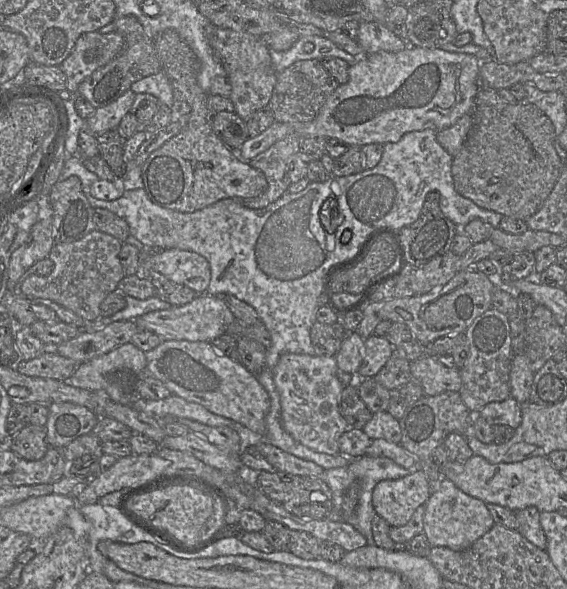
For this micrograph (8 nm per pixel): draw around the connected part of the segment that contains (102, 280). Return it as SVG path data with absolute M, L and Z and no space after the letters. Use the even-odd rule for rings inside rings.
M98 229L91 231L82 239L70 243L55 243L48 258L54 268L48 276L32 275L22 285L25 298L44 298L65 307L86 322L93 322L101 317L100 305L103 300L117 289L125 277L119 260L123 243Z

